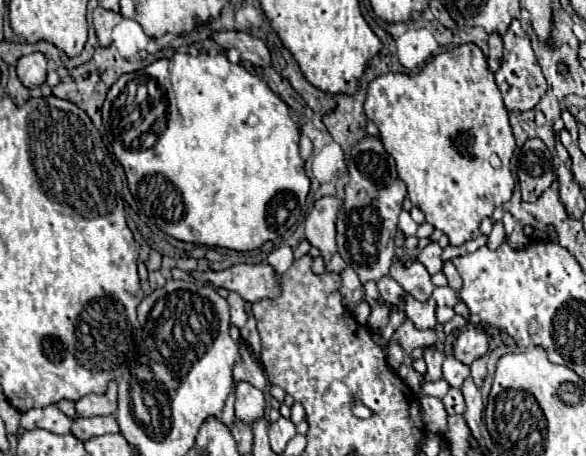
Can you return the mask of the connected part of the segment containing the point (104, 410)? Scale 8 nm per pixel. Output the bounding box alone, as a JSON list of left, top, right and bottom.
[75,380,117,418]

